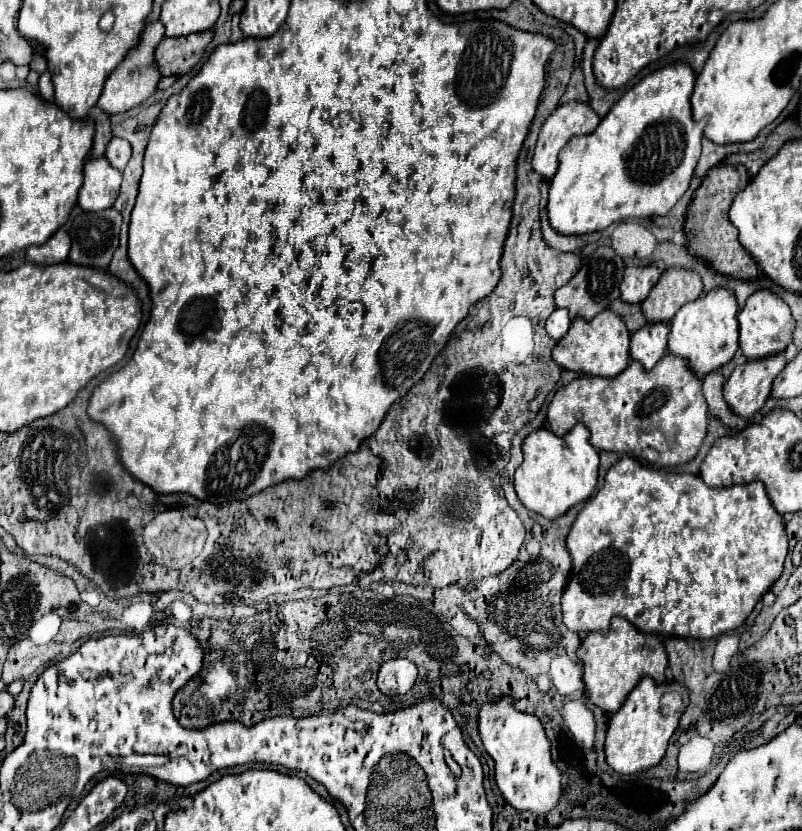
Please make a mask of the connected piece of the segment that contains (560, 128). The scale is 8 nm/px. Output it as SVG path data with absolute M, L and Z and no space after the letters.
M569 101L559 105L543 123L533 155L533 169L545 179L553 179L559 169L559 151L575 135L587 135L599 125L599 115L589 103Z

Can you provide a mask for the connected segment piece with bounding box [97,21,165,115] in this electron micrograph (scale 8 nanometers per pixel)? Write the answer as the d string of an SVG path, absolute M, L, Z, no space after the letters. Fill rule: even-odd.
M153 21L153 23L147 23L145 27L145 33L143 33L143 39L139 43L137 49L133 49L129 53L129 57L125 59L125 63L121 63L121 67L117 67L105 81L105 87L103 87L103 93L97 101L97 105L113 115L113 113L121 113L121 111L129 111L133 107L137 107L139 103L143 103L145 99L149 99L155 91L157 91L157 85L159 85L159 79L163 77L159 67L157 67L157 61L155 61L155 49L157 45L165 39L165 27L161 21Z

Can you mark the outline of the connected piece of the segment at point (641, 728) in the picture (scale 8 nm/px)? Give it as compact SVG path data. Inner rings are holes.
M643 677L637 683L637 687L631 691L631 695L627 697L623 707L609 719L609 729L607 729L607 739L605 739L605 755L607 755L609 767L621 775L629 775L629 773L645 771L645 769L657 765L663 759L663 755L667 751L667 743L673 737L687 705L689 705L689 691L685 685L675 683L675 681L673 683L655 683L651 677ZM669 691L675 691L683 697L683 707L679 707L677 713L673 713L673 715L663 715L661 699Z

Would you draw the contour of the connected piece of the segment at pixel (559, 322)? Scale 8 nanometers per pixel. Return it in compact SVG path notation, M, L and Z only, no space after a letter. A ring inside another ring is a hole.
M555 309L555 311L549 315L549 319L547 319L547 323L545 323L545 329L547 329L549 337L553 337L555 341L559 341L559 339L569 331L569 325L571 325L571 319L569 319L567 311Z

